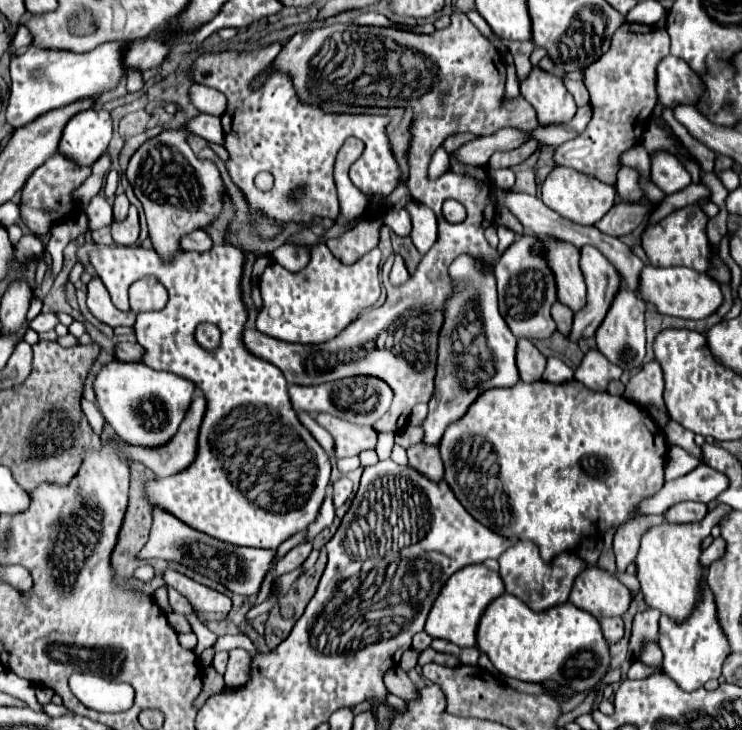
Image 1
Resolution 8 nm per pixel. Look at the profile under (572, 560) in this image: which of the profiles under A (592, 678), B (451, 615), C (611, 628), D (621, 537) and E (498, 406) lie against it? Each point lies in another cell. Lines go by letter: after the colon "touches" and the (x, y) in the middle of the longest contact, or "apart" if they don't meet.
A: touches (529, 606)
B: touches (502, 581)
C: apart
D: apart
E: touches (539, 550)

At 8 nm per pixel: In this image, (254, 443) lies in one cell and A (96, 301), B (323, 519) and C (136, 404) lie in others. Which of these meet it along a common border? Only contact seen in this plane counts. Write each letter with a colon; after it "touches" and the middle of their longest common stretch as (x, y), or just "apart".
A: touches (110, 296)
B: touches (317, 514)
C: touches (171, 372)

